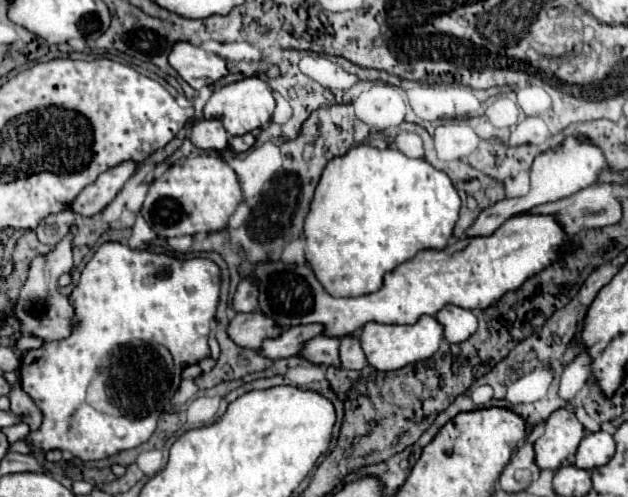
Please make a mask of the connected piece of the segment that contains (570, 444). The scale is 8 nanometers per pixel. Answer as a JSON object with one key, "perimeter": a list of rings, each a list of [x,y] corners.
{"perimeter":[[[555,410],[545,424],[545,434],[535,442],[535,460],[539,468],[559,468],[563,460],[577,452],[583,436],[585,428],[573,410]]]}

